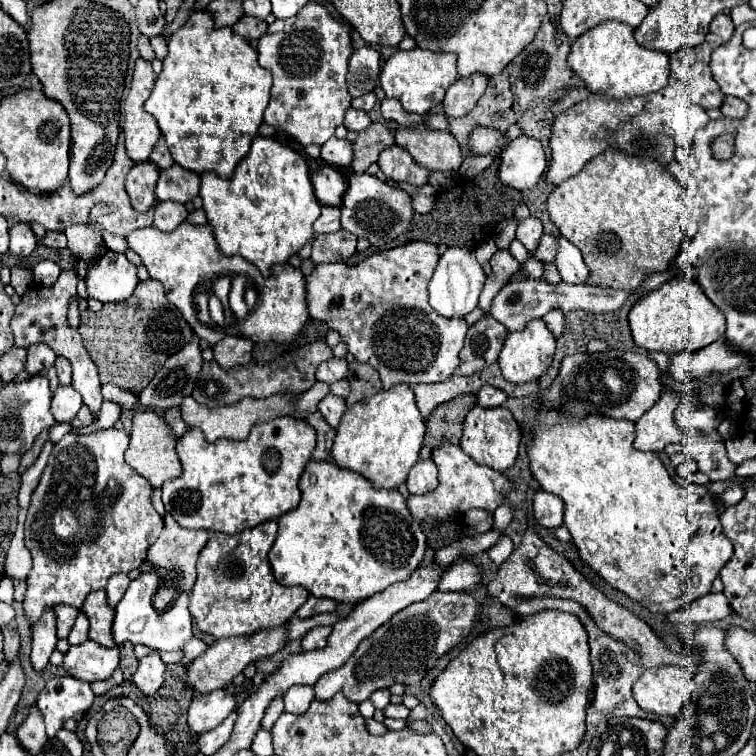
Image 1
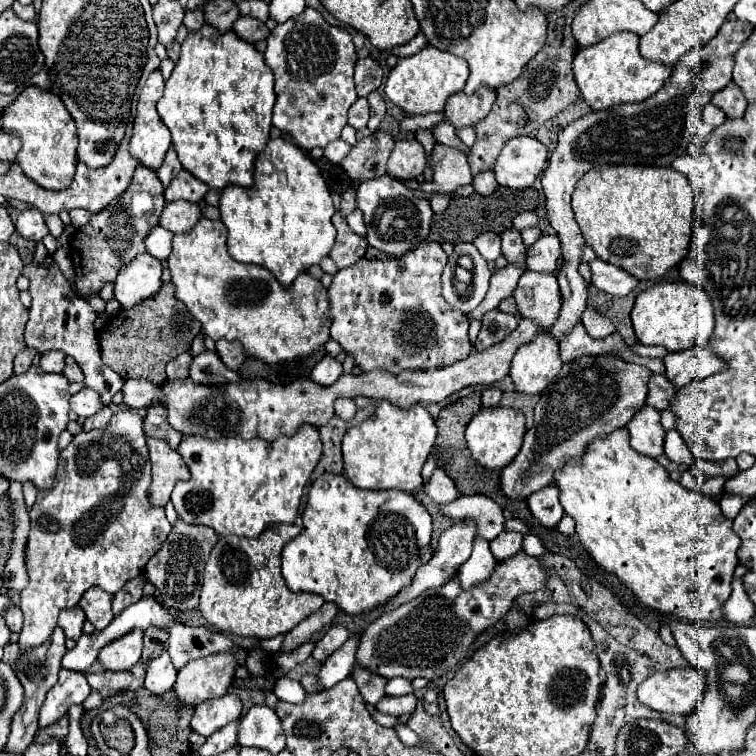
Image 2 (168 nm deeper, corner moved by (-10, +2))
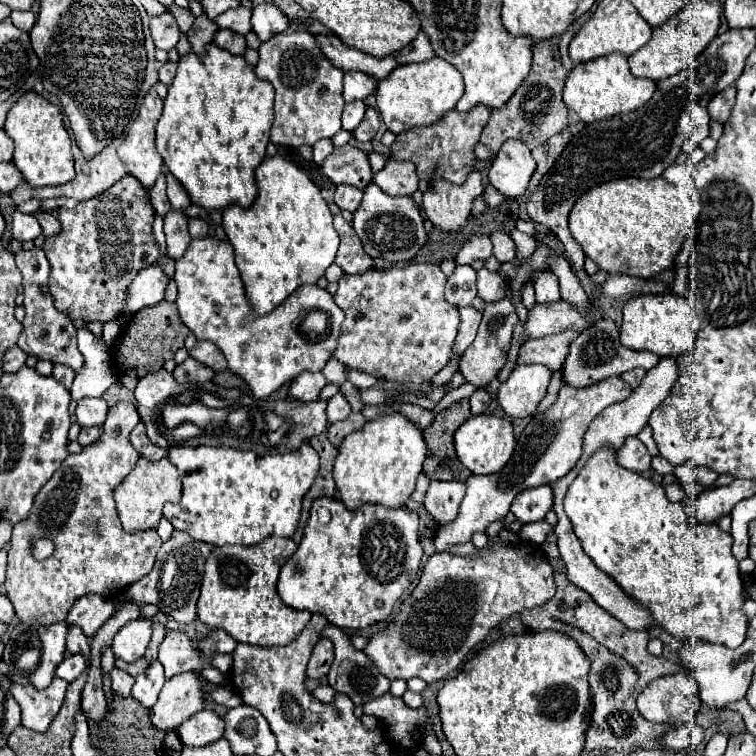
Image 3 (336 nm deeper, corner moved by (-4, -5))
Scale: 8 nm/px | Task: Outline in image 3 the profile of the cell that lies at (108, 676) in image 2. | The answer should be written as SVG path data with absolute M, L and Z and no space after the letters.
M117 667L111 671L111 687L113 687L115 693L119 693L119 695L123 695L123 697L127 697L127 695L131 693L133 681L135 681L135 679L133 679L129 673L125 673L125 671L117 669Z

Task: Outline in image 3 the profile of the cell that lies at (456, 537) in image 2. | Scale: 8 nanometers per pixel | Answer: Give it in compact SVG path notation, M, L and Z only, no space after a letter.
M609 377L601 383L595 383L585 389L573 389L569 385L563 385L559 391L557 403L547 409L545 413L539 413L531 417L529 425L521 433L521 439L517 441L515 453L509 459L509 463L499 471L491 475L471 475L467 479L467 495L461 501L459 517L449 523L441 525L435 535L435 547L437 551L447 551L455 543L471 541L471 535L477 531L485 531L489 523L503 519L509 513L511 501L517 493L539 487L539 485L551 485L557 479L561 479L573 465L579 461L583 451L583 435L591 421L609 405L619 403L631 395L631 387L625 385L621 377Z

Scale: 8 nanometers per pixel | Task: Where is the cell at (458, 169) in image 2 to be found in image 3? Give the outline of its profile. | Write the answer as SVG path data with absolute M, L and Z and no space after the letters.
M473 171L463 185L453 185L445 179L433 181L423 195L423 211L427 219L445 233L457 233L471 217L473 201L483 195L481 173Z

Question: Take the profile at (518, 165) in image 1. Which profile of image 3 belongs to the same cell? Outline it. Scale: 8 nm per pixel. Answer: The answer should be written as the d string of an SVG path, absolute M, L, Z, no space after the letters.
M509 139L495 155L487 177L489 183L505 197L521 197L535 171L535 159L525 143Z

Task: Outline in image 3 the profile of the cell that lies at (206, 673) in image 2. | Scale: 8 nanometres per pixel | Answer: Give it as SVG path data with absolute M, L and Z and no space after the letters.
M193 671L171 677L151 707L151 725L159 731L175 731L183 721L203 709L201 697L201 681Z

